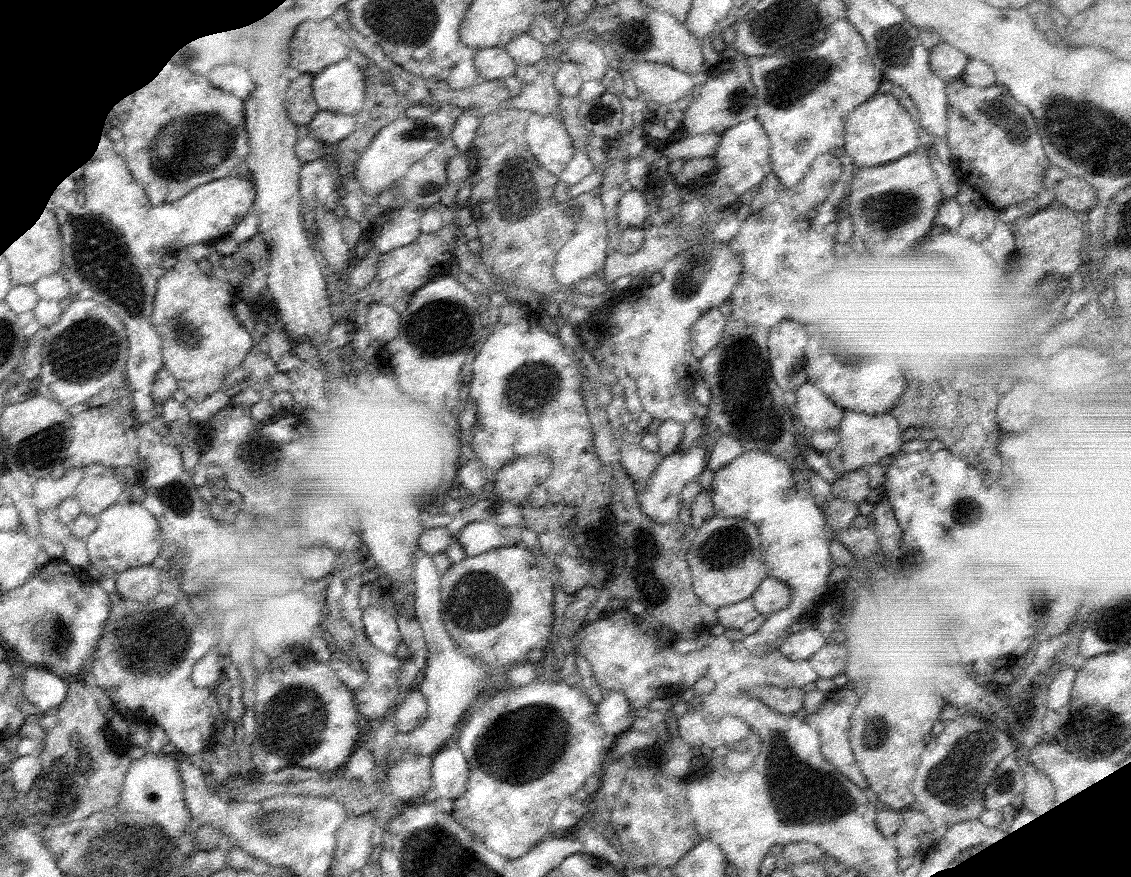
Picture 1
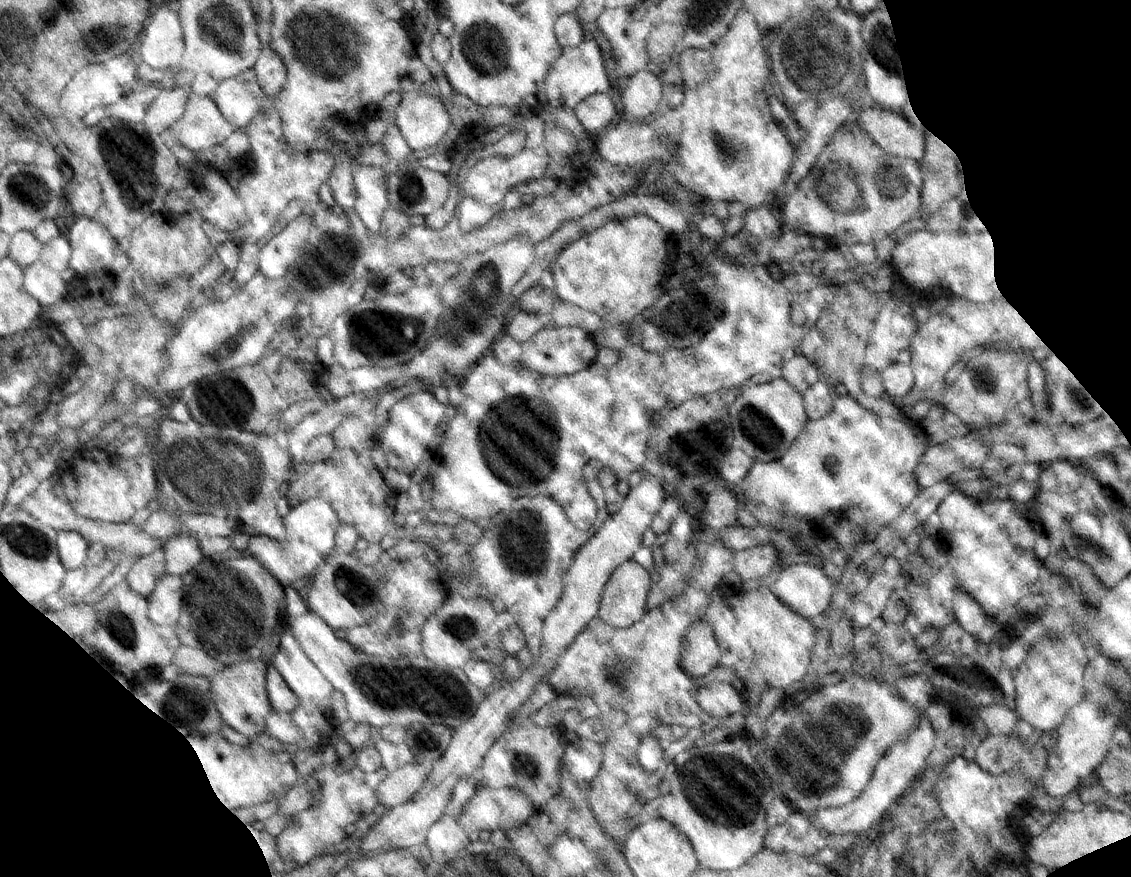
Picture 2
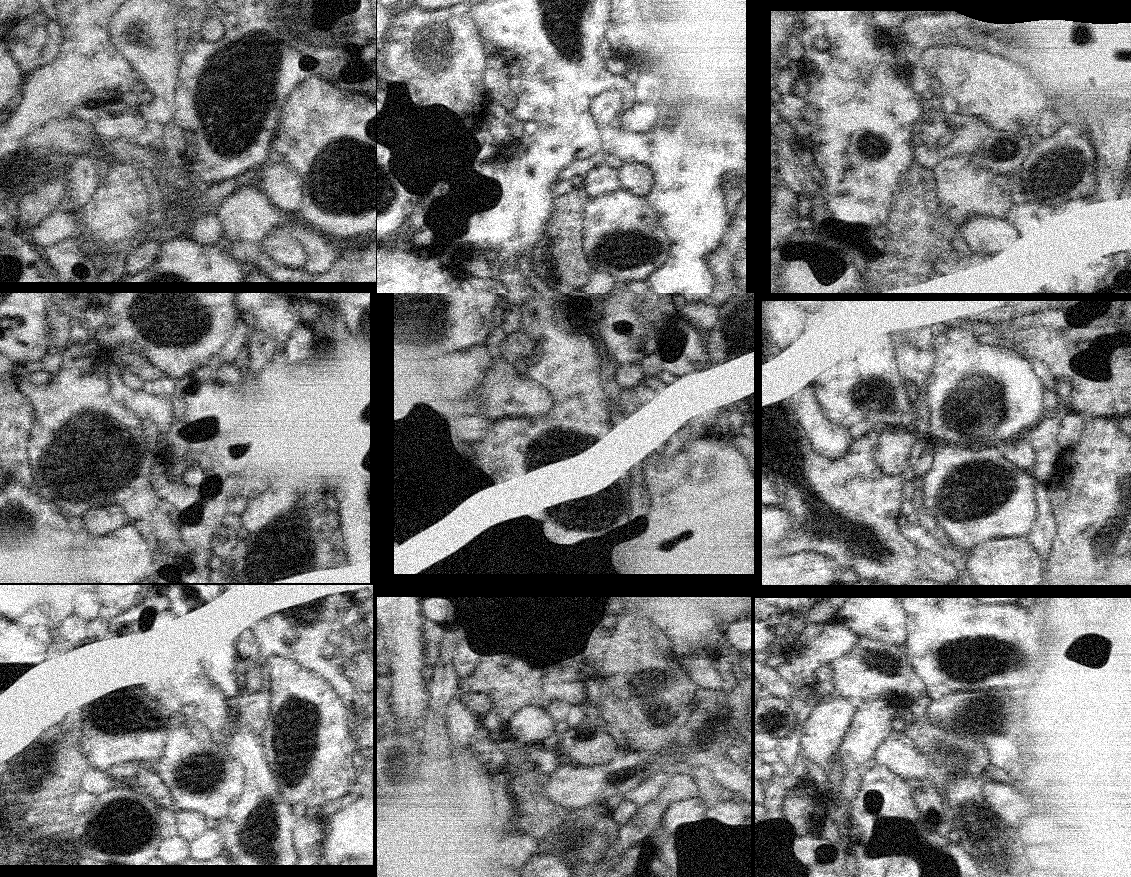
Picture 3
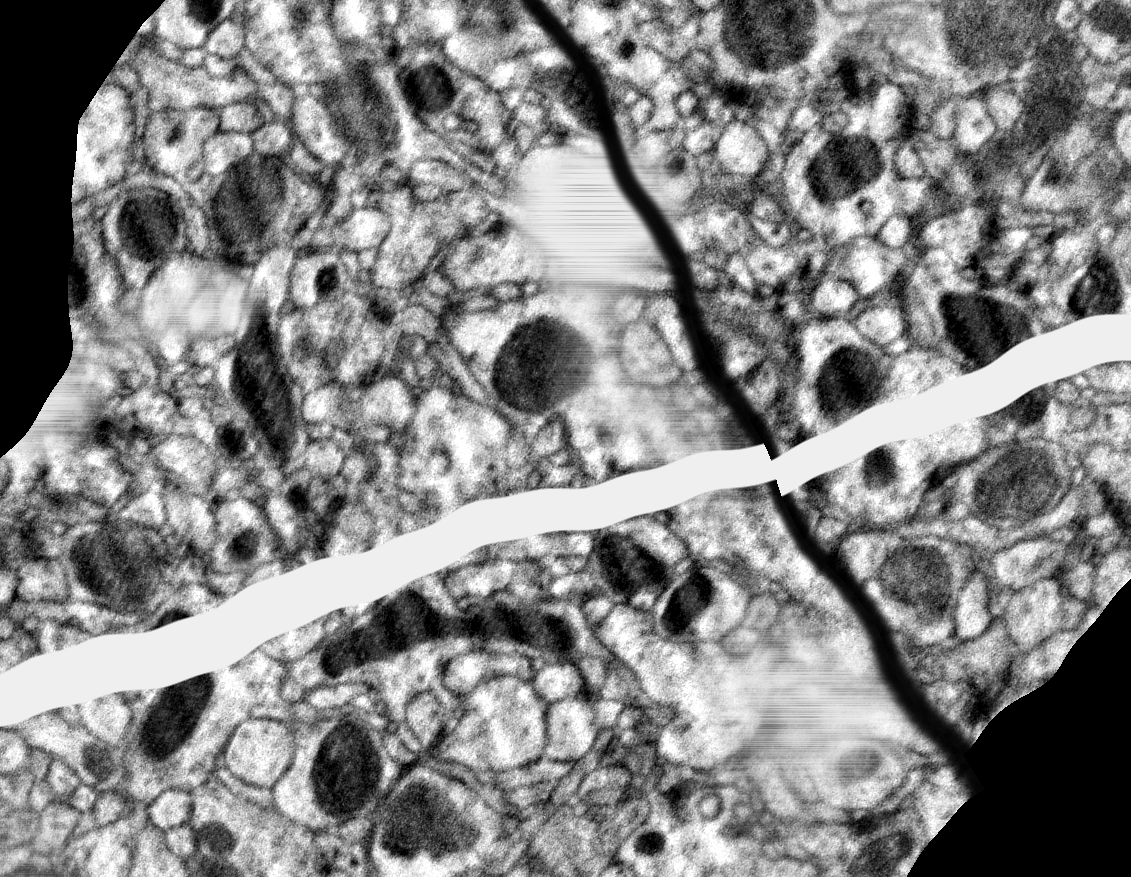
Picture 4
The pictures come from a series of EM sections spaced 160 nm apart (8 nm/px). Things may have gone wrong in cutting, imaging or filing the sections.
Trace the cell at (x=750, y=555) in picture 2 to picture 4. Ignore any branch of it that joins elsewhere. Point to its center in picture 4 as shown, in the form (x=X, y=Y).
(x=556, y=681)

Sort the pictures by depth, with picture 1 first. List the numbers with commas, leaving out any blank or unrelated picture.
1, 3, 4, 2

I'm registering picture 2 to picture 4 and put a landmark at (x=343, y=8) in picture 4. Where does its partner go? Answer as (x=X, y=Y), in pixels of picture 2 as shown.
(x=110, y=439)

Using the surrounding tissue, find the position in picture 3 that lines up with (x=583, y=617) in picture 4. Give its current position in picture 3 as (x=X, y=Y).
(x=717, y=317)

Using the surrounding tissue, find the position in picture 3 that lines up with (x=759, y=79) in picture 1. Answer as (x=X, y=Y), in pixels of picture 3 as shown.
(x=924, y=676)

